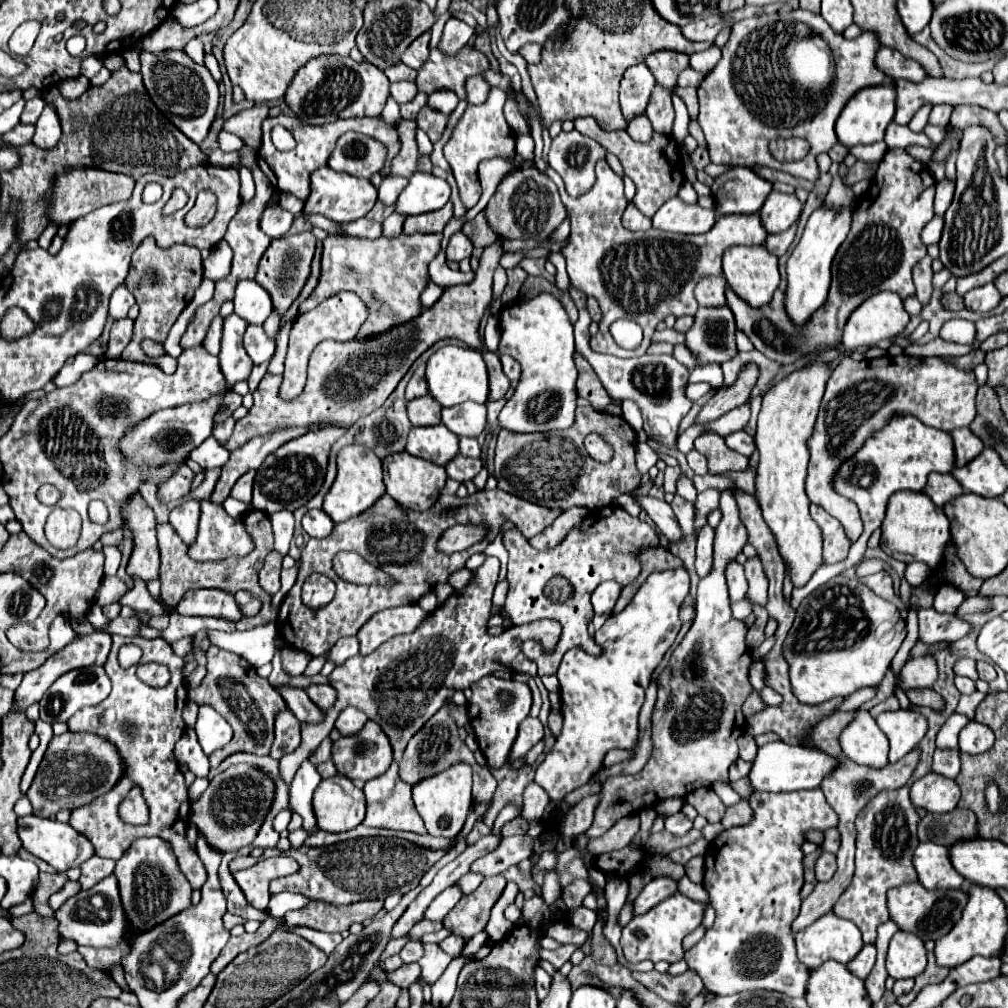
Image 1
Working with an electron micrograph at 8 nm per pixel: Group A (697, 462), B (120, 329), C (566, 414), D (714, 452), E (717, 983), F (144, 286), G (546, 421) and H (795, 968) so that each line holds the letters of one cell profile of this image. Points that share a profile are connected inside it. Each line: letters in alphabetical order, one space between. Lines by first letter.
A
B
C G
D
E H
F

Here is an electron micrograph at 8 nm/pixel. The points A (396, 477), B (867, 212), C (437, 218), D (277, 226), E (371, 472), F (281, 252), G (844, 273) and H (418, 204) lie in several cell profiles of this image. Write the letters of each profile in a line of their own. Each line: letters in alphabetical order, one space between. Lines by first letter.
A
B G
C
D
E
F
H

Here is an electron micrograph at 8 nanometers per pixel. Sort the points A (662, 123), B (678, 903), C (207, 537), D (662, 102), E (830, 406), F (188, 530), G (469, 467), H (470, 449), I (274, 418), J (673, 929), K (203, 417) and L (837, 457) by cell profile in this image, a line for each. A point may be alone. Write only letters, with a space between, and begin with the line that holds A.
A D
B J
C
E L
F
G
H
I
K

